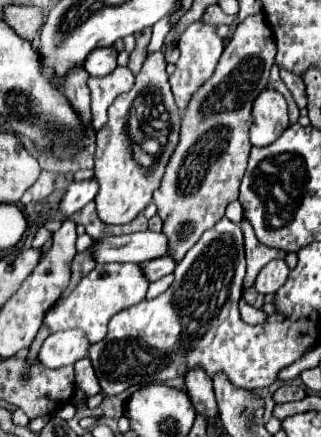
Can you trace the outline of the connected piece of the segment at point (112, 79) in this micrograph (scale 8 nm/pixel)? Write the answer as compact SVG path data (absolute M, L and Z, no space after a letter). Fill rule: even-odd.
M118 66L108 76L88 80L88 88L92 92L92 124L96 130L100 130L102 124L106 124L108 120L106 112L114 102L114 98L128 92L132 86L134 86L134 74L124 66Z

